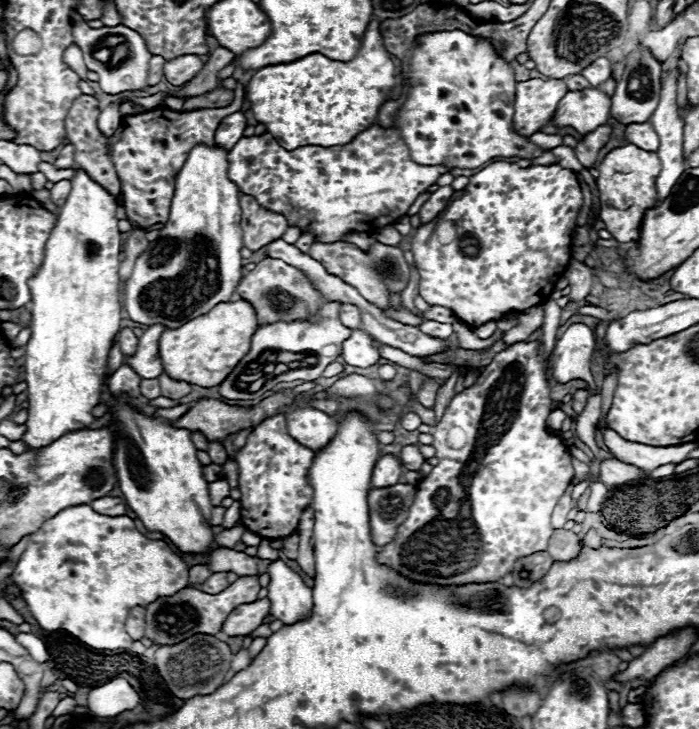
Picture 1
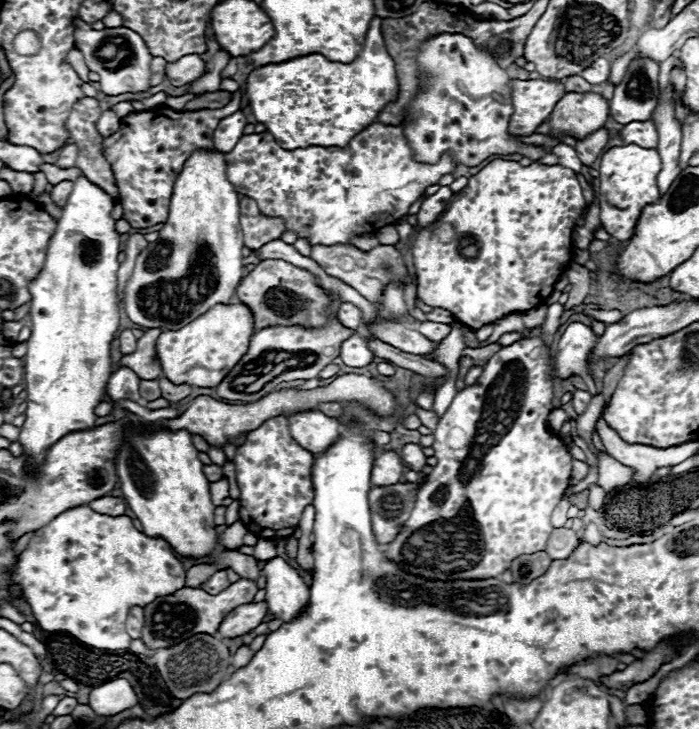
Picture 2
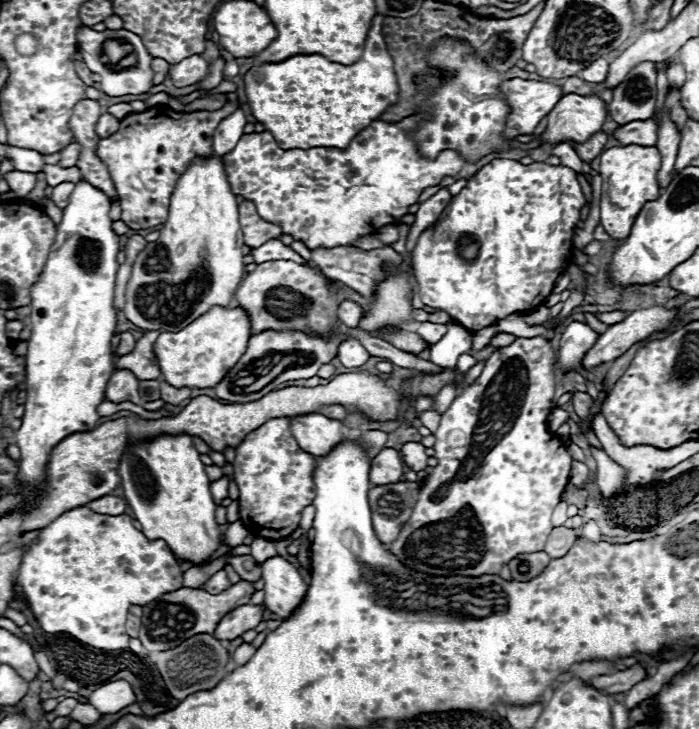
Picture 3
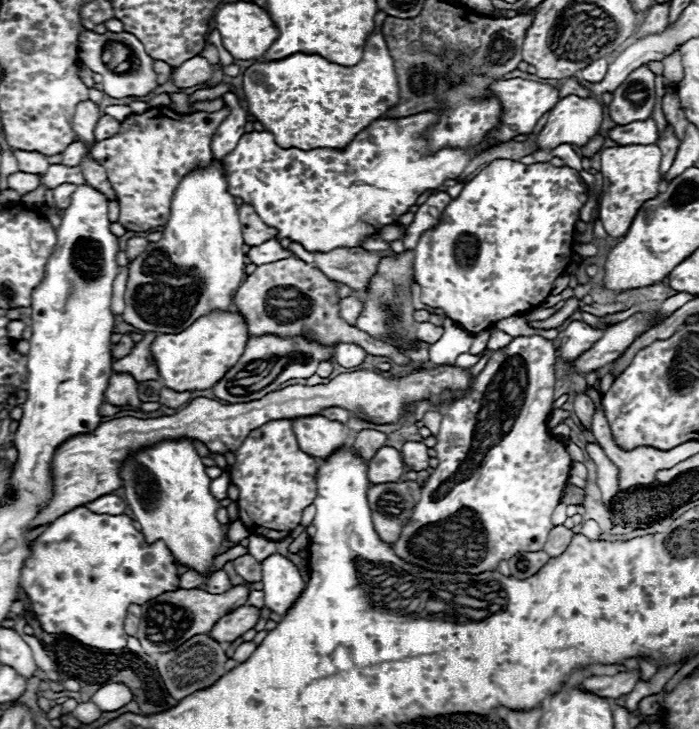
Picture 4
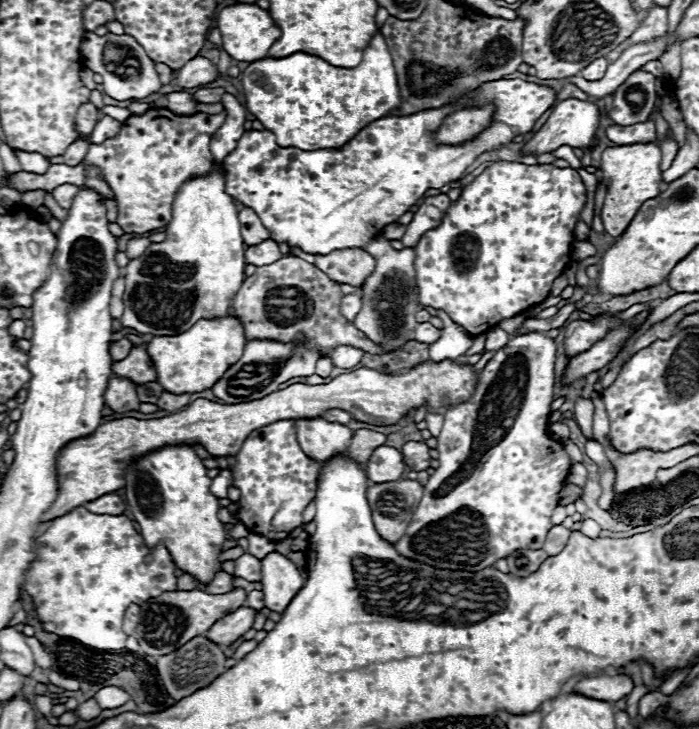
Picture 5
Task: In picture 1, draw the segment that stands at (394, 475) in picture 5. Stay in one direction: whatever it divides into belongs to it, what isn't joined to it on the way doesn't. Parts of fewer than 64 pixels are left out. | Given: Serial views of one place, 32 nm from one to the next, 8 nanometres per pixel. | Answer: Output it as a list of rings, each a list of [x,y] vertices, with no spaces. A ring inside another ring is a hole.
[[[384,454],[376,460],[374,470],[372,470],[372,486],[394,486],[398,484],[400,476],[402,476],[402,464],[398,460],[398,456],[394,454]]]

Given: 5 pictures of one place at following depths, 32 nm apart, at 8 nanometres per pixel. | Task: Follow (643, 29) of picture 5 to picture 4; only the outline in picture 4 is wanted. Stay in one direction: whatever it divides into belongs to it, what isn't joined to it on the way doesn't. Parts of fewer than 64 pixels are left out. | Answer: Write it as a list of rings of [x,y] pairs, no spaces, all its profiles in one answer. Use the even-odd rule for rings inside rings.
[[[656,4],[648,10],[646,20],[640,24],[636,38],[644,38],[650,34],[662,34],[668,28],[668,6],[670,4]]]

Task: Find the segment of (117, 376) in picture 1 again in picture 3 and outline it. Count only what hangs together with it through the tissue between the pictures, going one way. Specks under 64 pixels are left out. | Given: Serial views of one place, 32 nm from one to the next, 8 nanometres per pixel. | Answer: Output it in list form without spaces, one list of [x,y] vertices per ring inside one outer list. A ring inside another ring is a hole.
[[[116,370],[112,374],[112,378],[108,380],[108,388],[106,388],[106,400],[120,404],[120,402],[132,402],[142,406],[144,400],[138,394],[138,380],[132,372],[128,370]]]

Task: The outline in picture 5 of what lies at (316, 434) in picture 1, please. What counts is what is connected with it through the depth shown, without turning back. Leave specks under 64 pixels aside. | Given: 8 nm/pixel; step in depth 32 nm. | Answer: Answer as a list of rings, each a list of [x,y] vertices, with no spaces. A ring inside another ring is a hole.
[[[324,418],[296,420],[296,434],[302,452],[320,464],[326,464],[334,456],[344,454],[354,436],[348,426],[332,424]]]

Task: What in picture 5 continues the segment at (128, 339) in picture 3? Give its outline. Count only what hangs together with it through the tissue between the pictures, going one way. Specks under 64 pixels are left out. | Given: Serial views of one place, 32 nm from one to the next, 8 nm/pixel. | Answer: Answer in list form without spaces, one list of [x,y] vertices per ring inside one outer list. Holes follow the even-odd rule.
[[[126,338],[116,340],[116,342],[112,342],[112,344],[110,344],[110,358],[112,358],[114,362],[124,360],[124,358],[128,356],[128,352],[130,352],[130,350],[132,350],[132,344],[130,344]]]

